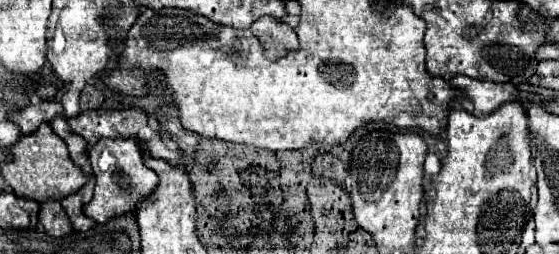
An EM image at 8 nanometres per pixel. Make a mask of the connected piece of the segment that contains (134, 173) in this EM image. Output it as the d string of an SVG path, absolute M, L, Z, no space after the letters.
M115 137L115 139L99 139L91 149L89 149L89 161L95 173L95 193L93 199L83 207L85 215L91 217L97 223L105 223L107 219L133 211L137 203L147 197L155 185L159 183L155 171L143 165L141 159L141 149L133 137Z

